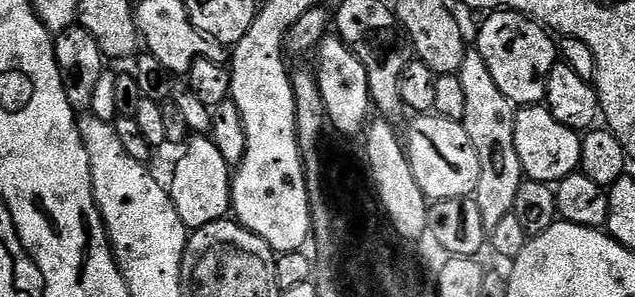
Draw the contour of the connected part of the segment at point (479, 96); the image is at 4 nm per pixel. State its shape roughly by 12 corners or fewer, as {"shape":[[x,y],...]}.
{"shape":[[479,50],[457,74],[479,158],[473,198],[490,233],[525,178],[517,107]]}

